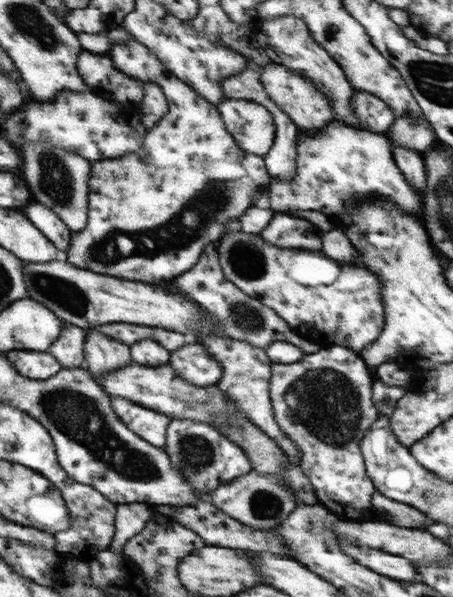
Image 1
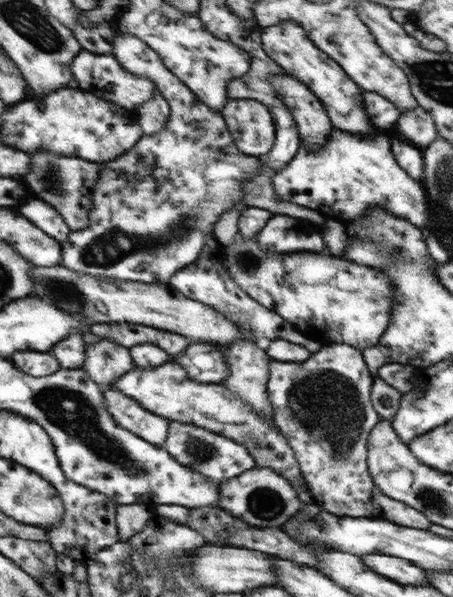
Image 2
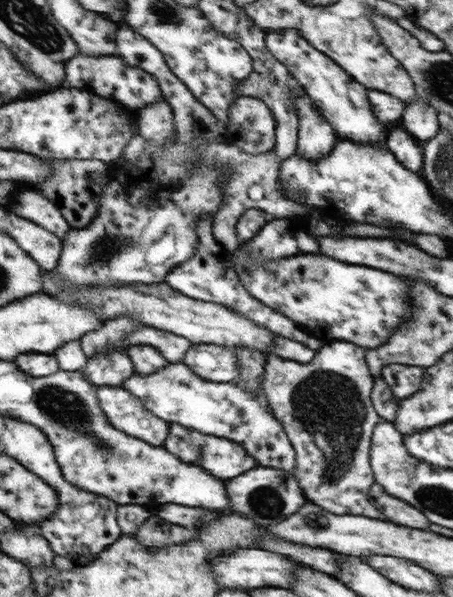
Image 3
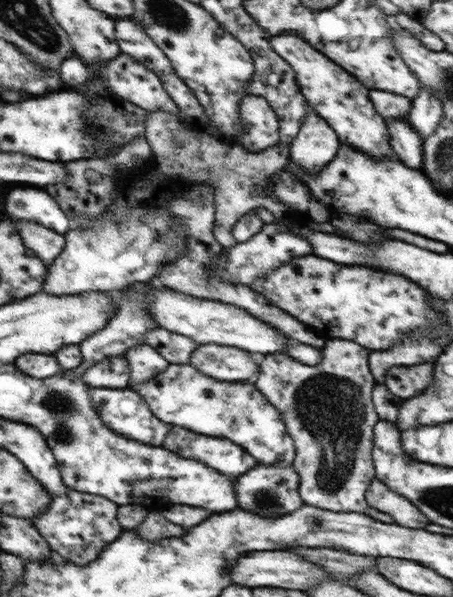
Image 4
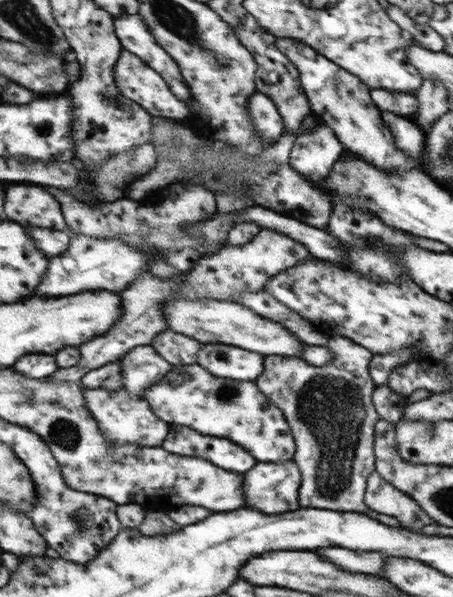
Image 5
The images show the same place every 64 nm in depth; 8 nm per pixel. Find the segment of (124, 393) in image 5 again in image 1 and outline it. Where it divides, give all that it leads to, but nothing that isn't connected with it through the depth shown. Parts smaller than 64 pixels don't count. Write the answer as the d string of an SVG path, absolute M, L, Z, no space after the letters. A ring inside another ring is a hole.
M117 395L111 398L117 416L131 430L155 446L162 448L165 446L166 428L171 420L168 415Z

